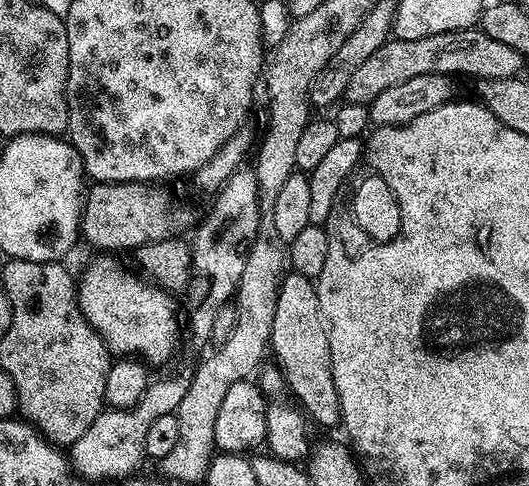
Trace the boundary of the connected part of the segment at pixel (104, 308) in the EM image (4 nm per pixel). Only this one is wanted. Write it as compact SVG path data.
M111 253L98 257L77 279L79 308L87 324L103 338L112 356L138 357L147 365L169 362L179 347L179 319L171 300L174 298L142 274L127 271L119 260L122 258Z

